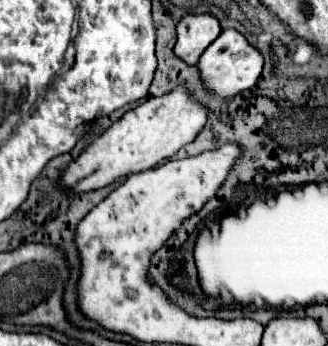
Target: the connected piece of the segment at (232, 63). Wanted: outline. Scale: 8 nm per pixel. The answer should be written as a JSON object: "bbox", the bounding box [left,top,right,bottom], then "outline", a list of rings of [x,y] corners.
{"bbox":[199,28,263,98],"outline":[[[225,28],[215,42],[209,44],[209,48],[203,52],[201,60],[199,60],[199,70],[201,70],[201,78],[207,82],[207,86],[223,98],[229,96],[237,96],[243,90],[249,90],[257,84],[261,70],[263,70],[263,54],[261,50],[257,50],[255,46],[251,46],[247,42],[247,38],[237,32],[235,28]]]}

